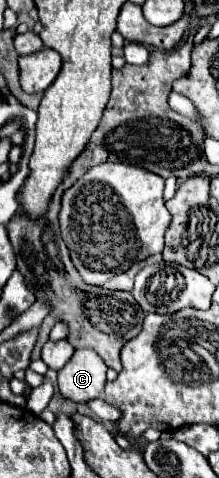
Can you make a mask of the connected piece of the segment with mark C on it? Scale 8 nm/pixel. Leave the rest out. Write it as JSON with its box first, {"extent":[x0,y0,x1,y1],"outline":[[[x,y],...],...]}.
{"extent":[58,348,106,402],"outline":[[[80,348],[58,372],[60,394],[72,402],[90,402],[98,398],[106,384],[106,364],[90,348]]]}

